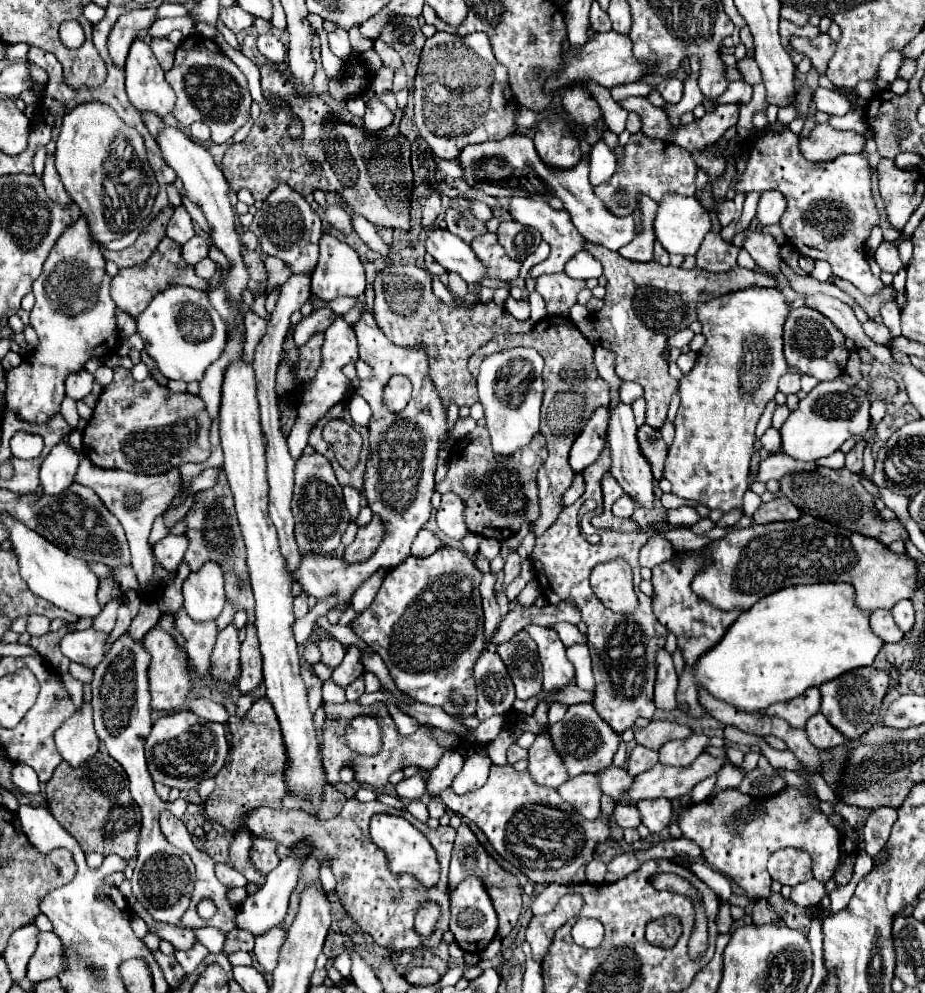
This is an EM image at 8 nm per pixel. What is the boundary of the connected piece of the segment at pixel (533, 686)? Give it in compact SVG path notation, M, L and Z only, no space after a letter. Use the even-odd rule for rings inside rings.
M521 631L509 643L499 645L497 653L507 665L507 671L517 691L517 699L527 701L543 689L541 663L537 663L537 645L533 643L527 631Z

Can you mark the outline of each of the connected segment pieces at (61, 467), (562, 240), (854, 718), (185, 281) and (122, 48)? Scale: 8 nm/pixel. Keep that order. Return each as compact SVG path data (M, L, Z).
M65 441L57 443L57 447L51 449L51 453L45 457L41 465L39 479L43 491L49 495L65 491L73 483L77 465L79 465L79 455Z
M513 197L511 199L511 215L513 215L513 219L515 221L519 221L519 223L523 223L523 225L527 225L527 227L533 227L533 229L537 229L537 231L541 231L541 235L543 235L543 241L547 241L549 245L551 245L551 255L543 261L543 263L539 263L539 265L535 265L533 269L531 269L531 275L533 277L539 277L539 275L543 275L543 273L561 273L564 271L565 265L575 253L579 253L579 251L583 251L585 249L585 239L579 235L579 231L573 227L573 223L571 223L571 219L569 219L569 213L563 209L563 211L557 211L557 209L553 209L547 201L535 201L535 199L527 199L527 197Z
M873 667L853 669L819 687L821 713L841 735L845 735L845 739L859 739L879 721L881 701L887 695L887 689L889 689L889 675L885 671L877 671Z
M165 237L157 245L155 253L143 265L119 269L119 273L111 281L111 297L119 309L129 313L131 317L137 317L151 303L153 295L165 291L165 287L171 287L171 285L185 285L185 287L193 287L199 291L209 291L209 281L197 277L195 269L181 259L181 245Z
M157 9L129 11L129 13L121 15L121 19L117 19L117 23L109 35L109 53L111 53L111 59L119 67L125 65L129 47L131 47L133 39L139 35L139 31L149 29L157 19L159 19Z

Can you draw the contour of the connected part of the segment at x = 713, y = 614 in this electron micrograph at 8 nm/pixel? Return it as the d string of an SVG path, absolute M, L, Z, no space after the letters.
M685 551L685 563L673 563L665 561L657 567L653 567L653 613L657 619L677 637L677 647L683 653L685 663L695 663L713 643L721 641L721 635L729 629L729 625L743 613L743 609L737 611L715 611L715 607L709 607L705 599L697 599L691 589L693 575L705 567L705 559L709 559L709 551Z

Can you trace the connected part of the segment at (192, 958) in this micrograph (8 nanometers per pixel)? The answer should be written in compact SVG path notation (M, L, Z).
M195 943L191 949L187 949L187 951L181 951L181 949L175 949L175 957L177 957L177 961L181 963L181 967L183 967L183 971L185 973L191 973L191 971L195 971L199 965L201 965L201 961L207 957L207 947L203 947L201 943Z

